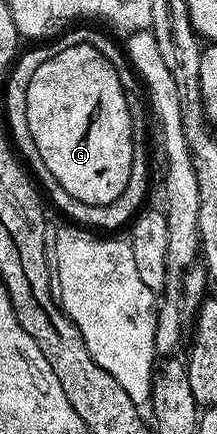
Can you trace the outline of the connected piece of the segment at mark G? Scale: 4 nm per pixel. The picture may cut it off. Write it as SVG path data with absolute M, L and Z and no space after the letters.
M69 43L62 53L39 65L30 77L26 91L26 116L42 165L54 173L54 181L62 185L70 197L86 205L110 205L110 201L126 189L126 181L130 181L130 165L134 161L134 125L130 121L122 81L118 81L114 65L110 65L98 49L85 43Z

